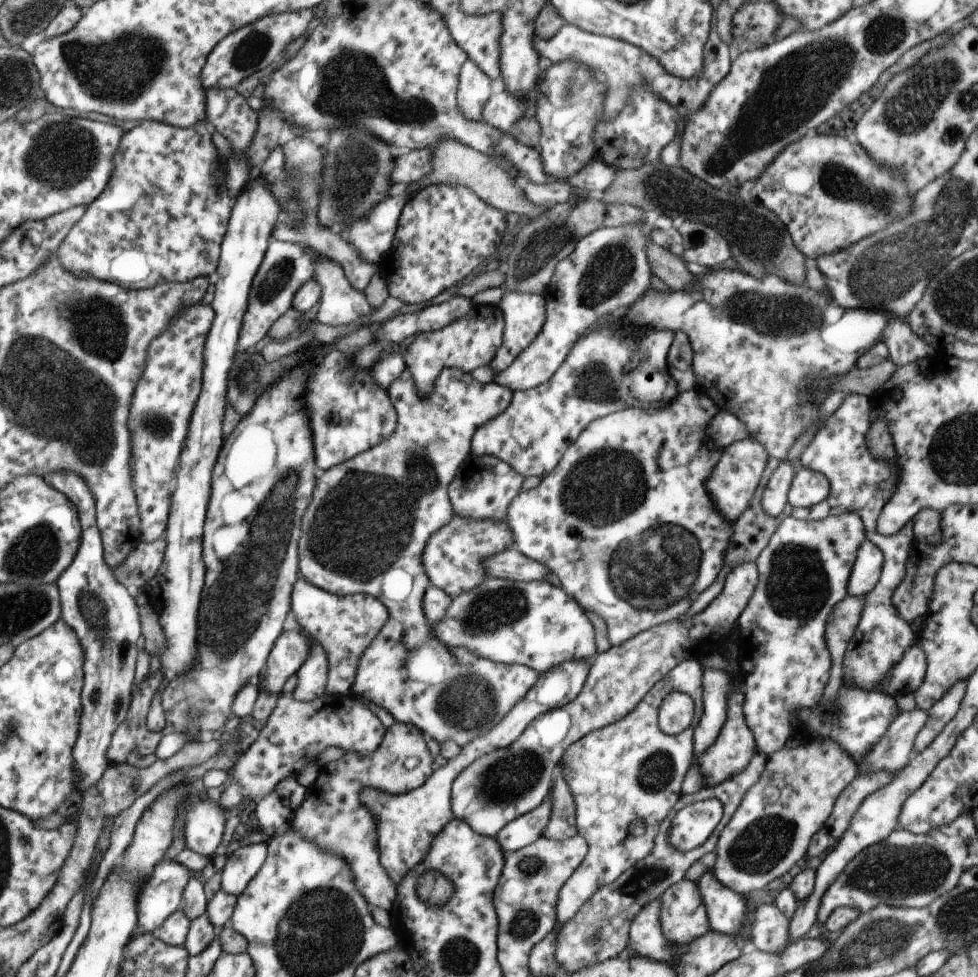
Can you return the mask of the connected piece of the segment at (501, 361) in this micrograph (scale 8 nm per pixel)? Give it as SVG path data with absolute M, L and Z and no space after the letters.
M507 291L503 293L498 307L503 313L504 329L501 344L488 364L494 374L505 370L516 359L516 356L537 336L545 318L544 298L533 293Z

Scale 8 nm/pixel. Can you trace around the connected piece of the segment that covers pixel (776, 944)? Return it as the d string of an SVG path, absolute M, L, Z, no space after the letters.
M759 903L755 908L750 947L755 947L764 953L779 955L791 943L788 918L773 904Z

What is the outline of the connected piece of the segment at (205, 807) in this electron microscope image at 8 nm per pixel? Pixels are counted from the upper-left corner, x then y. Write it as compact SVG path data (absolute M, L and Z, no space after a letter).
M208 798L189 804L182 828L185 846L198 855L212 857L223 834L223 812L217 802Z

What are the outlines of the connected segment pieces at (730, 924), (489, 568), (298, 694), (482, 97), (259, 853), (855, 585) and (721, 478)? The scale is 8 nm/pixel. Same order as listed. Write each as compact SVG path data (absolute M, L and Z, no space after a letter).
M709 868L695 881L703 901L711 931L730 935L742 931L746 901L730 888L725 888Z
M516 548L505 549L503 552L485 559L482 565L486 568L487 577L509 579L512 581L545 581L545 576L550 572L542 562L521 554Z
M312 640L312 647L304 663L294 674L296 685L289 696L294 701L311 702L325 692L326 688L326 666L324 649L315 640Z
M471 59L463 61L458 72L456 105L467 120L485 123L480 112L491 94L489 81L490 78Z
M249 843L237 847L221 870L220 889L237 896L243 892L266 857L266 843Z
M865 539L856 550L849 578L846 584L846 596L864 597L878 579L882 567L882 552Z
M750 436L733 441L721 450L720 459L704 485L718 513L724 519L730 520L732 524L750 505L768 457L763 446Z

